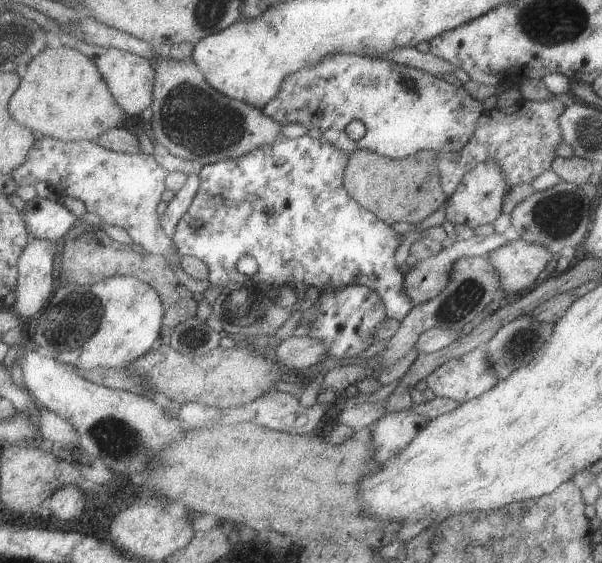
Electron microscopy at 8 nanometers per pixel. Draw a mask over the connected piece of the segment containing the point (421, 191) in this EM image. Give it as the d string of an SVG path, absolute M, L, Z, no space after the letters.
M358 149L349 155L344 180L346 190L364 207L384 219L384 222L408 222L412 226L420 226L420 222L446 204L436 151L422 150L400 160L368 149Z

